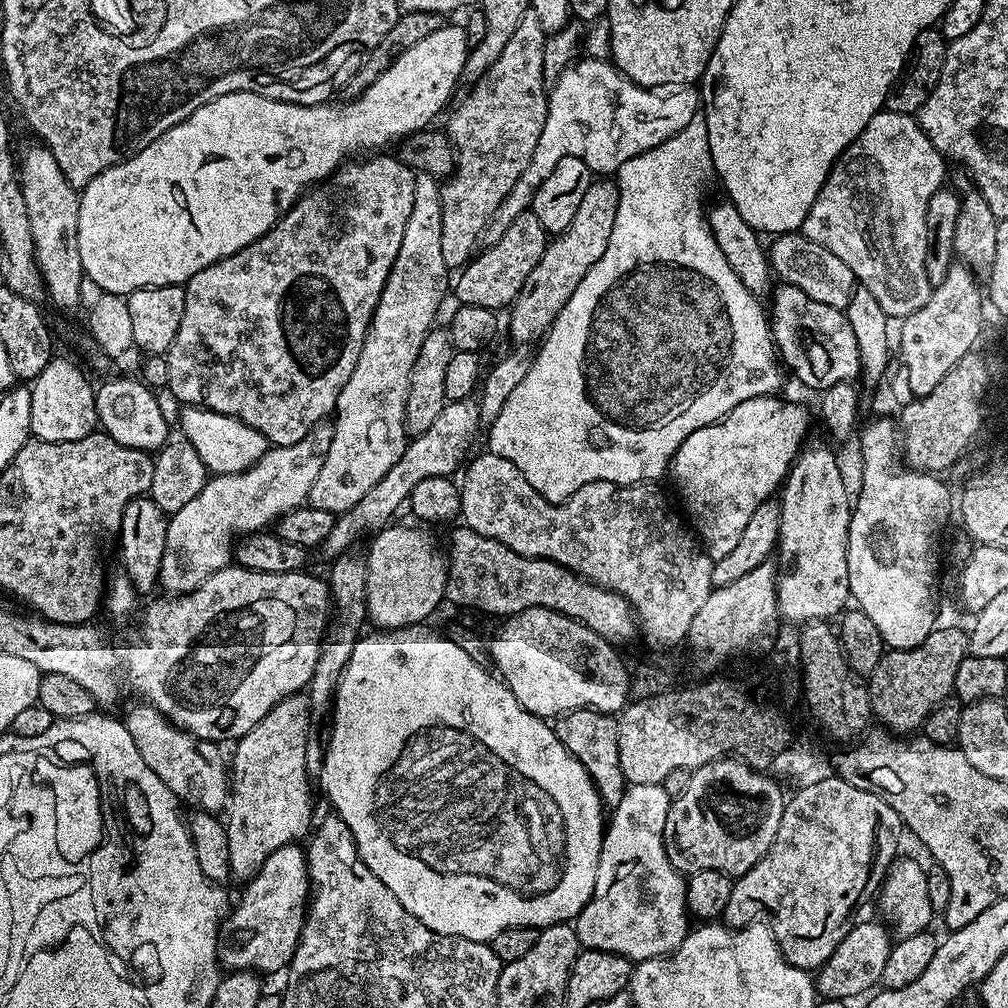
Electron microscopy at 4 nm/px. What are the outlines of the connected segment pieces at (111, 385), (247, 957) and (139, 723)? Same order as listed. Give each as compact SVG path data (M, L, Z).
M120 376L117 380L108 380L96 388L96 419L99 427L114 442L122 442L122 446L137 448L149 454L164 447L170 439L168 420L156 401L157 393L147 388L139 378L131 380L128 376Z
M299 843L287 844L266 862L243 885L244 893L236 909L227 913L220 925L218 959L221 969L228 972L253 971L283 973L294 958L294 950L304 929L304 917L310 903L310 881L308 878L308 857Z
M147 702L136 705L122 716L142 762L162 778L177 801L189 804L189 809L220 814L225 811L230 800L230 772L226 767L226 756L220 753L221 745L211 740L203 740L181 728L175 728L165 716Z

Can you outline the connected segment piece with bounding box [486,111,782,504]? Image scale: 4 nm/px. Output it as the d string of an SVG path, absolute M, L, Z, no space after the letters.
M703 111L696 112L694 118L690 118L690 122L686 122L686 126L682 126L682 130L678 130L678 134L674 134L670 138L666 138L666 142L654 146L654 150L646 150L642 154L630 158L630 162L622 162L622 166L614 174L616 189L618 190L618 214L614 218L614 231L610 234L610 242L606 246L606 254L602 254L602 258L598 258L598 262L594 262L594 266L590 266L586 278L582 278L582 282L578 282L578 290L574 290L574 294L570 294L570 302L566 302L566 306L562 306L558 318L543 337L542 343L539 345L539 348L541 347L540 353L537 356L533 355L531 357L526 378L522 378L522 382L518 382L518 386L514 386L514 394L510 394L510 398L506 398L506 406L502 406L498 418L491 421L489 428L492 429L488 432L487 451L506 458L506 462L514 462L514 466L518 466L518 470L522 470L522 478L526 478L526 482L530 482L530 486L534 486L534 490L538 490L538 494L542 494L542 498L546 498L551 504L563 504L565 500L569 500L578 490L582 490L582 486L586 486L590 482L598 482L599 480L621 486L659 481L659 476L663 472L665 475L669 471L672 455L676 453L678 446L682 446L684 439L690 434L694 434L694 430L702 430L702 426L715 424L717 420L722 419L726 414L730 414L730 410L734 410L734 406L738 406L750 398L754 398L755 396L770 396L781 391L779 388L782 368L778 363L776 346L772 343L769 317L766 315L765 309L764 312L760 309L761 301L757 297L752 296L750 290L746 290L746 286L742 286L738 274L734 274L730 262L726 262L726 254L722 254L722 250L718 250L718 242L714 242L714 234L708 225L708 217L702 211L702 208L700 212L700 191L707 186L708 179L713 179L713 176L714 169L712 166L712 155L710 154L710 134L706 130L706 118Z

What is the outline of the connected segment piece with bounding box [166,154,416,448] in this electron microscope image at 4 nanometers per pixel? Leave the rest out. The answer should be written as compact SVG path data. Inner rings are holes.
M368 154L341 164L328 179L309 188L271 230L262 234L262 238L206 266L206 270L198 270L198 274L194 274L183 285L186 306L182 310L182 326L178 326L178 334L174 334L174 342L166 353L170 368L167 391L173 392L181 400L181 405L209 408L218 414L238 418L246 422L246 426L258 430L258 434L268 439L269 445L277 448L302 442L302 438L306 438L310 430L325 423L335 413L338 394L342 394L342 386L346 386L346 382L350 382L350 374L354 374L362 342L378 306L378 298L386 286L386 278L394 266L394 258L398 258L398 246L402 246L402 234L406 234L406 222L410 219L410 210L414 206L416 173L395 155L384 155L388 154Z

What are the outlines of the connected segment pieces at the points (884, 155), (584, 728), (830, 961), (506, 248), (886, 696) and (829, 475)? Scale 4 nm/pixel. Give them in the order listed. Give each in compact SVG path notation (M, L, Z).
M881 110L866 122L866 130L836 159L822 190L818 190L818 198L814 198L814 206L810 206L810 214L804 219L804 236L842 258L856 276L859 287L870 290L890 318L903 318L914 314L914 310L922 310L932 296L933 289L926 280L926 206L930 206L930 198L934 198L936 191L945 187L944 164L946 158L926 138L915 115Z
M579 708L573 712L567 712L565 716L555 721L556 737L578 762L590 774L596 793L600 796L600 803L605 809L611 810L622 802L622 794L626 787L626 781L622 774L622 761L618 755L618 726L619 719L615 715L599 712L593 708Z
M876 920L853 923L844 933L842 942L838 942L834 954L830 954L830 958L826 958L824 965L815 973L816 990L823 999L851 1002L855 996L860 996L863 992L871 993L881 983L882 969L886 966L886 958L890 958L894 940L889 929L885 925L884 929L879 924L881 921Z
M530 210L518 214L518 218L514 218L514 222L510 222L510 226L496 240L491 241L487 246L488 249L484 253L473 255L472 259L464 265L460 276L455 277L454 292L456 288L457 301L460 304L469 304L470 306L482 306L493 310L507 309L512 301L516 299L516 295L522 290L522 286L526 282L526 278L530 278L530 270L534 270L534 266L538 266L538 262L542 258L545 248L550 243L549 233L545 232L542 222L538 222L538 218Z
M937 626L932 633L913 648L885 651L878 662L878 670L867 677L872 715L881 720L883 727L893 734L912 734L938 705L953 695L954 674L969 655L969 637L965 629Z
M805 443L792 462L784 478L780 502L780 540L778 543L778 571L776 597L778 610L785 621L795 626L809 622L824 622L839 617L850 600L848 577L848 527L852 521L853 497L848 497L848 484L836 456L824 444Z

